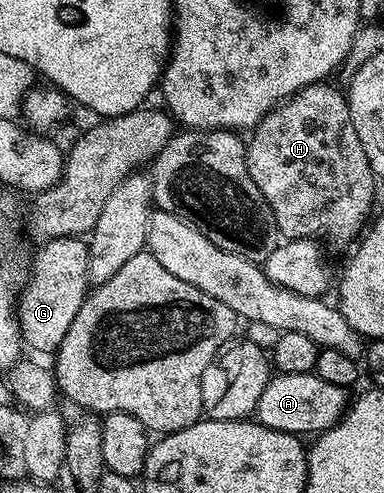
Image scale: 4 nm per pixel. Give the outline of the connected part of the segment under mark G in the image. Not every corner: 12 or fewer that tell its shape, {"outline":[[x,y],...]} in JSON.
{"outline":[[81,237],[44,242],[17,299],[26,346],[52,354],[91,292]]}

